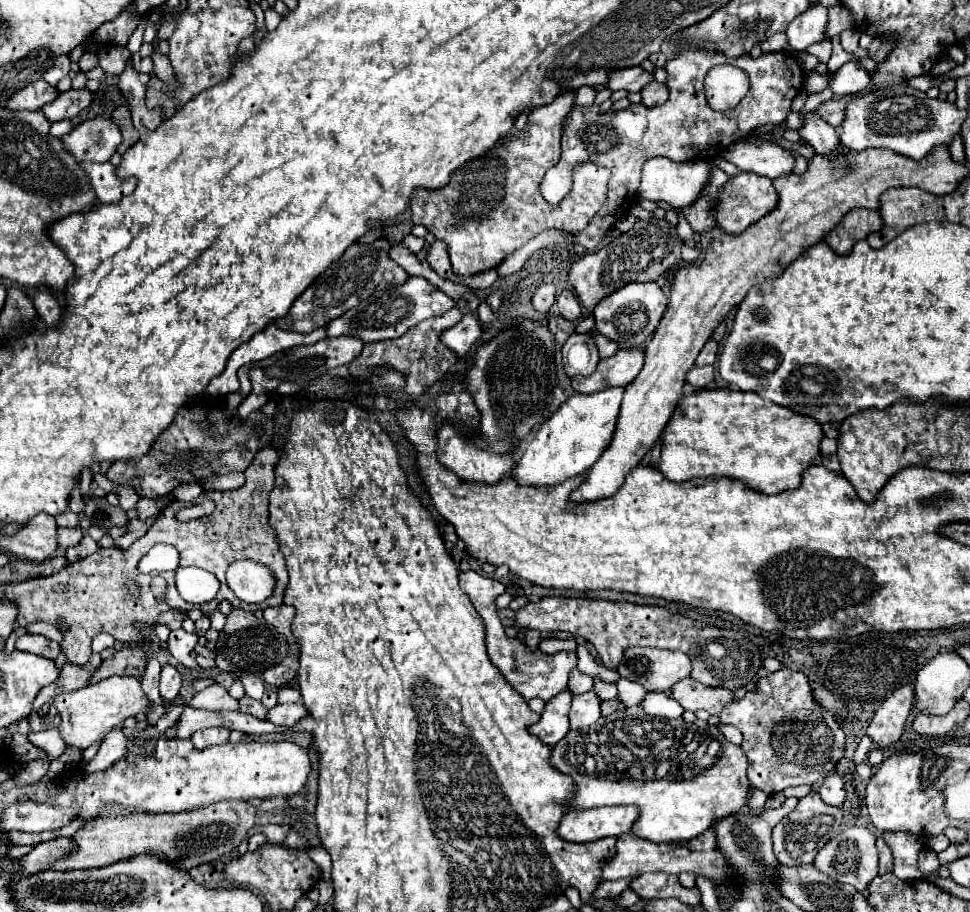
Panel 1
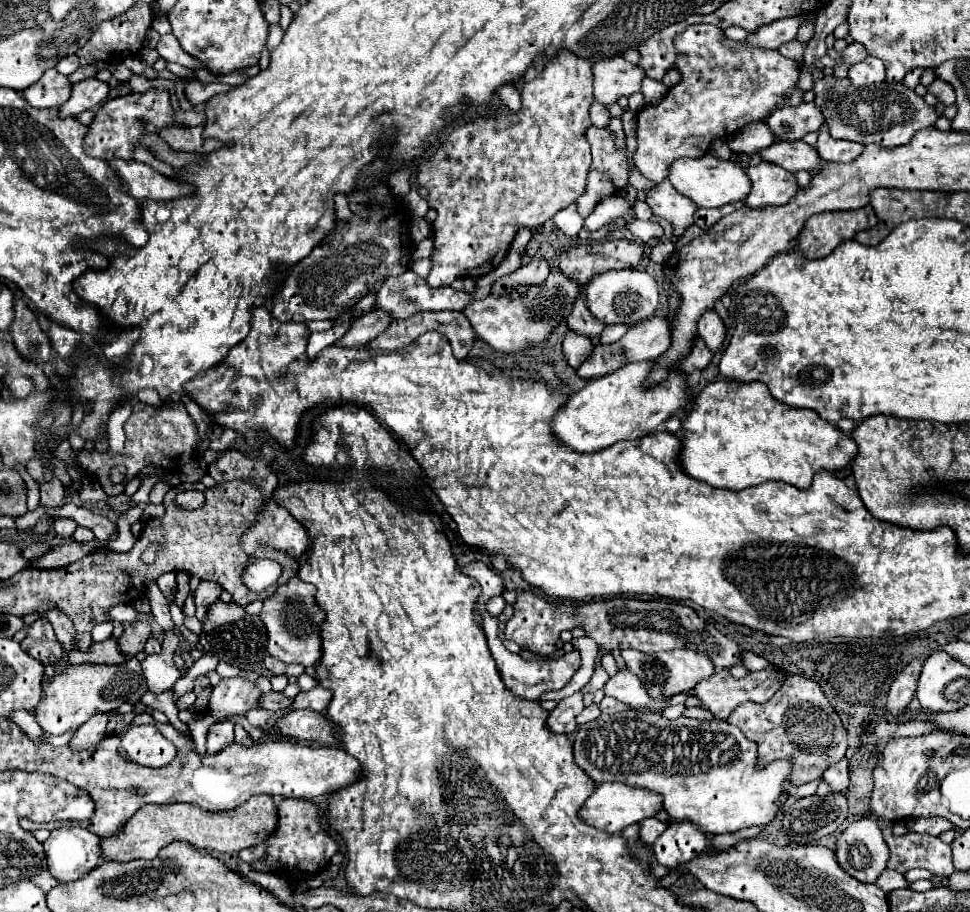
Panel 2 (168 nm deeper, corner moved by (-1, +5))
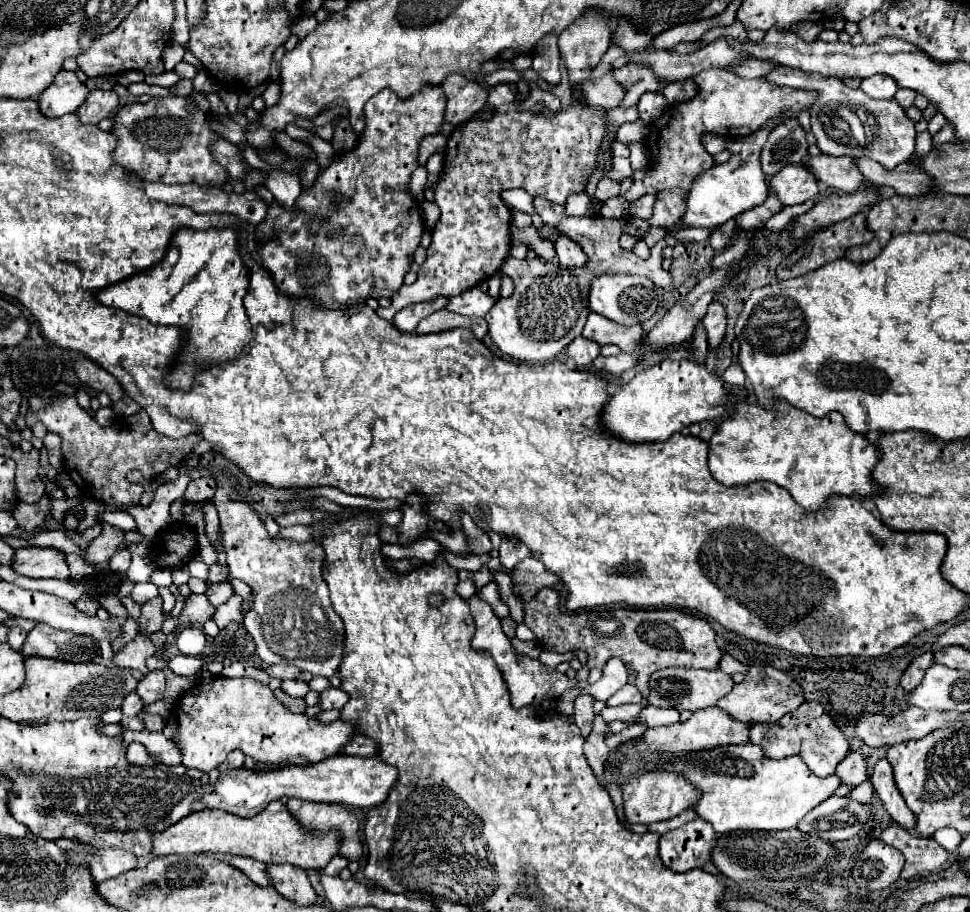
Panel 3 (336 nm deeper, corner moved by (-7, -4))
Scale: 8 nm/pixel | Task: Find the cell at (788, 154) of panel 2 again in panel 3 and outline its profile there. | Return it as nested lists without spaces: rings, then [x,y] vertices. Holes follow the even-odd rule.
[[[819,154],[807,158],[805,166],[817,180],[839,192],[855,192],[865,182],[861,172],[853,166],[853,158],[833,158]]]

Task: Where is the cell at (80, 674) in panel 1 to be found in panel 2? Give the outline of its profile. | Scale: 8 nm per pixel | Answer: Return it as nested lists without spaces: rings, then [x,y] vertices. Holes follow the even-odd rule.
[[[105,639],[101,643],[91,643],[91,649],[87,649],[85,653],[69,653],[69,661],[71,663],[105,663],[105,665],[117,665],[125,661],[125,655],[121,653],[117,639]]]

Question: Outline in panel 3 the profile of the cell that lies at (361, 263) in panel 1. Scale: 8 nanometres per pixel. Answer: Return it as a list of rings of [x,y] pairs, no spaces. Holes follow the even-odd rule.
[[[429,86],[429,90],[421,90],[421,94],[417,94],[417,98],[409,98],[409,102],[397,102],[397,98],[393,98],[393,92],[391,90],[381,90],[381,94],[375,94],[373,98],[369,98],[369,102],[365,104],[365,132],[361,134],[361,142],[345,152],[343,156],[335,158],[331,162],[331,166],[327,170],[323,170],[315,182],[315,186],[311,186],[309,190],[301,192],[301,196],[297,198],[297,208],[299,212],[291,214],[291,212],[285,212],[277,202],[273,202],[273,206],[267,210],[267,216],[265,220],[255,228],[255,240],[261,238],[261,234],[265,238],[269,238],[269,234],[273,234],[273,238],[265,244],[257,242],[257,254],[259,254],[259,262],[263,264],[263,268],[267,272],[271,272],[273,276],[273,282],[277,286],[277,290],[283,294],[283,296],[289,296],[289,298],[309,298],[313,300],[317,306],[321,308],[327,308],[327,310],[339,310],[339,308],[345,308],[345,306],[353,306],[353,304],[361,304],[365,302],[367,298],[391,298],[393,292],[397,292],[401,286],[403,286],[403,278],[405,274],[411,270],[411,262],[413,262],[413,254],[417,250],[417,246],[421,244],[421,237],[423,235],[423,218],[419,208],[413,208],[409,204],[415,204],[415,200],[409,196],[407,192],[407,184],[409,184],[409,178],[413,174],[413,170],[417,168],[417,150],[419,150],[419,142],[427,136],[427,134],[439,134],[441,126],[443,126],[443,112],[445,112],[445,104],[447,104],[447,98],[443,94],[443,90],[439,86]],[[333,192],[341,192],[343,194],[343,202],[339,204],[337,208],[337,202],[333,200]]]

